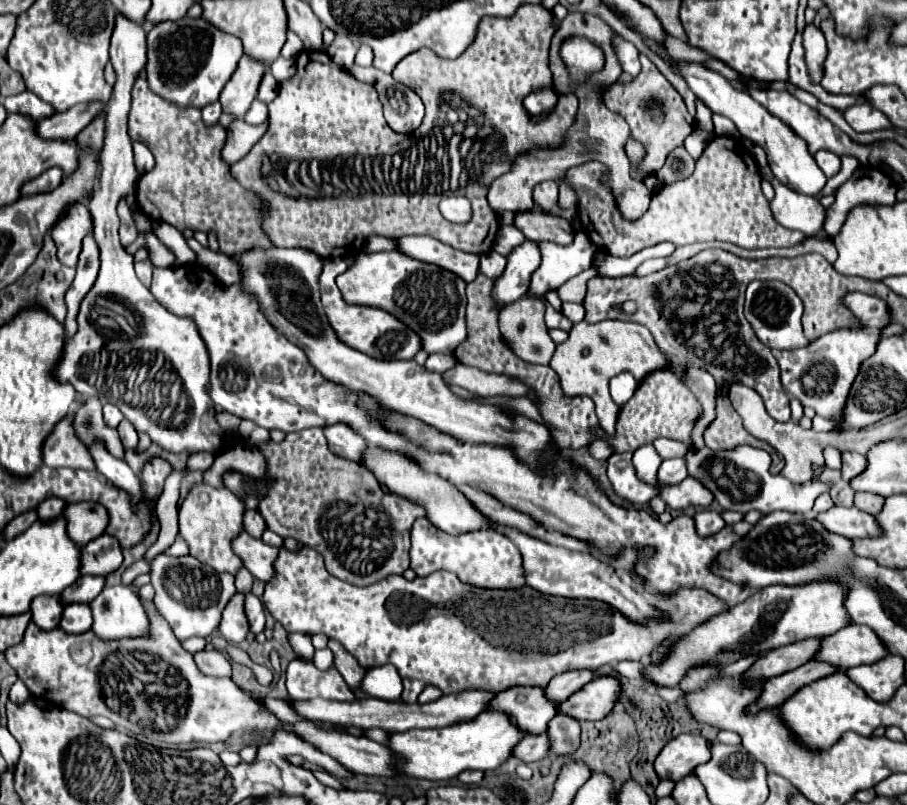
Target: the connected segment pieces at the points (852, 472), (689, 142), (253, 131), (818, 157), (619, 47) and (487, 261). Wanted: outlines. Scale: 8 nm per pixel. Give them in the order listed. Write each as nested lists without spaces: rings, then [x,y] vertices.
[[[843,452],[843,468],[841,468],[841,476],[845,482],[853,480],[853,476],[859,476],[865,468],[867,460],[865,456],[857,454],[857,452]]]
[[[695,128],[693,132],[691,132],[691,136],[685,140],[685,150],[693,156],[693,158],[699,158],[701,156],[701,152],[703,152],[703,148],[707,146],[707,142],[711,140],[711,136],[707,134],[707,132],[703,132],[703,130],[699,130],[699,128]]]
[[[235,120],[227,128],[227,140],[225,140],[225,148],[221,150],[221,158],[227,164],[241,160],[257,144],[257,140],[261,140],[261,136],[267,132],[267,126],[269,126],[269,122],[253,126],[253,124]]]
[[[821,150],[815,154],[815,162],[819,164],[819,168],[825,172],[825,176],[833,176],[839,172],[839,166],[841,166],[841,160],[837,154],[833,152],[827,152],[827,150]]]
[[[613,36],[611,46],[613,46],[613,50],[615,50],[615,56],[617,56],[623,72],[627,72],[627,74],[631,74],[631,76],[637,76],[639,70],[641,70],[637,48],[635,48],[631,42],[627,42],[625,38],[621,38],[621,36]]]
[[[487,252],[487,254],[481,254],[481,264],[479,264],[479,272],[489,276],[491,280],[497,278],[505,268],[505,258],[497,252]]]

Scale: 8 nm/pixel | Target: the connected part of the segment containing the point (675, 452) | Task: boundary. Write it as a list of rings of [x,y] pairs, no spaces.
[[[658,438],[653,442],[653,445],[663,460],[683,458],[688,452],[688,447],[683,443],[668,438]]]

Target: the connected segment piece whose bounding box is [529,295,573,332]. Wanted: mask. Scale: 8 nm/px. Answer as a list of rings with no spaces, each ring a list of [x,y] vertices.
[[[529,295],[531,297],[537,297],[537,298],[543,298],[544,303],[546,306],[545,309],[545,322],[547,322],[547,326],[549,328],[561,328],[561,330],[571,330],[571,322],[567,320],[567,316],[563,316],[561,312],[555,312],[551,306],[549,306],[549,302],[547,302],[547,299],[544,296],[535,296],[535,295]]]

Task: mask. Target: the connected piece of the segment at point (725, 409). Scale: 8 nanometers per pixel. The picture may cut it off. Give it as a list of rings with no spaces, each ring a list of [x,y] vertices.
[[[723,392],[717,394],[715,420],[705,428],[703,440],[705,440],[705,446],[714,452],[731,450],[739,445],[763,448],[773,460],[770,467],[771,474],[779,474],[784,467],[783,458],[780,459],[780,455],[775,448],[771,447],[771,444],[767,444],[765,440],[757,440],[745,430],[741,416],[735,412],[735,408]]]

